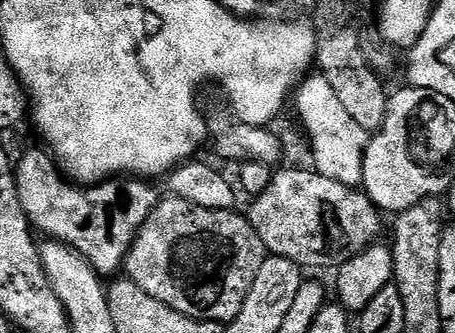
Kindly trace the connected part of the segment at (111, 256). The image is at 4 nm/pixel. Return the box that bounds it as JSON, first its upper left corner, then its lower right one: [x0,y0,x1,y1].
[16,151,160,277]

